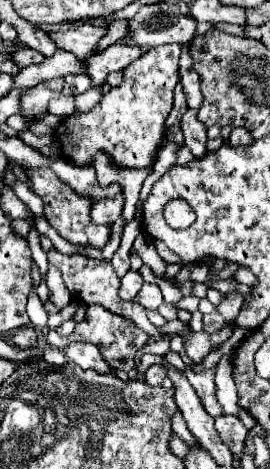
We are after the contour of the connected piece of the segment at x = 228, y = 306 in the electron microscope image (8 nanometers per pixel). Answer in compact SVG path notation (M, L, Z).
M230 292L230 294L226 294L224 300L218 304L218 312L224 316L226 322L232 322L232 320L238 316L242 304L244 304L244 294L240 294L240 292Z

